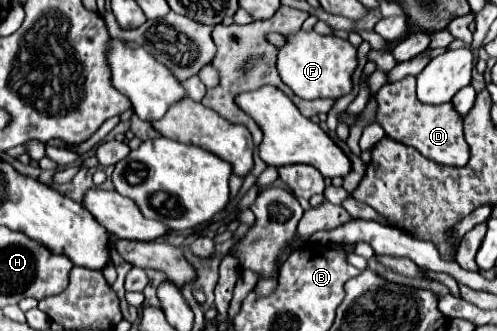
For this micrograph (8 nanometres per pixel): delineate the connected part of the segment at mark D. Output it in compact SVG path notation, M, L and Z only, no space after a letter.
M408 75L402 81L386 83L376 93L376 99L378 99L376 121L384 127L390 139L418 149L424 157L436 163L454 165L454 167L464 167L468 163L470 149L462 131L462 123L464 123L462 115L452 107L452 103L444 103L436 107L420 103L416 97L416 77Z

